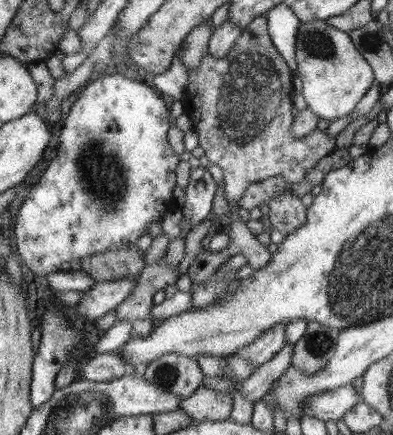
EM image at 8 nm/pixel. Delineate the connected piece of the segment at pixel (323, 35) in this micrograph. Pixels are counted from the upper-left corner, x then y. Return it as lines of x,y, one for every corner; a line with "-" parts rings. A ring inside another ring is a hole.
325,19
301,22
296,36
295,59
307,107
322,119
334,121
351,115
375,80
372,67
356,50
348,33
332,27

